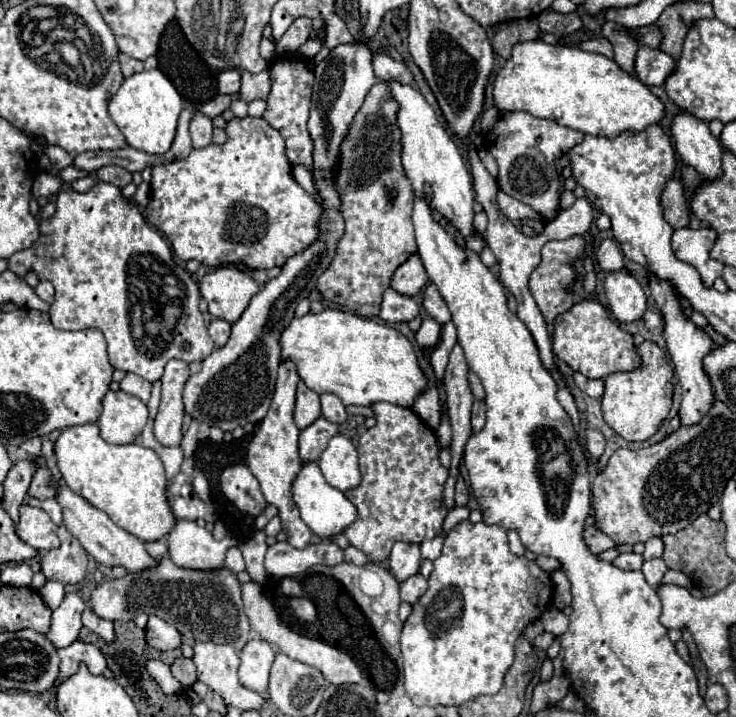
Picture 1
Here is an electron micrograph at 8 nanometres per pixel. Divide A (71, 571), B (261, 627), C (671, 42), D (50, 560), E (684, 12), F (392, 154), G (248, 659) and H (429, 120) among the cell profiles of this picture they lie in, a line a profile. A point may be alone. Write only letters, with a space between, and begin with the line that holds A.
A D
B
C E
F
G
H

